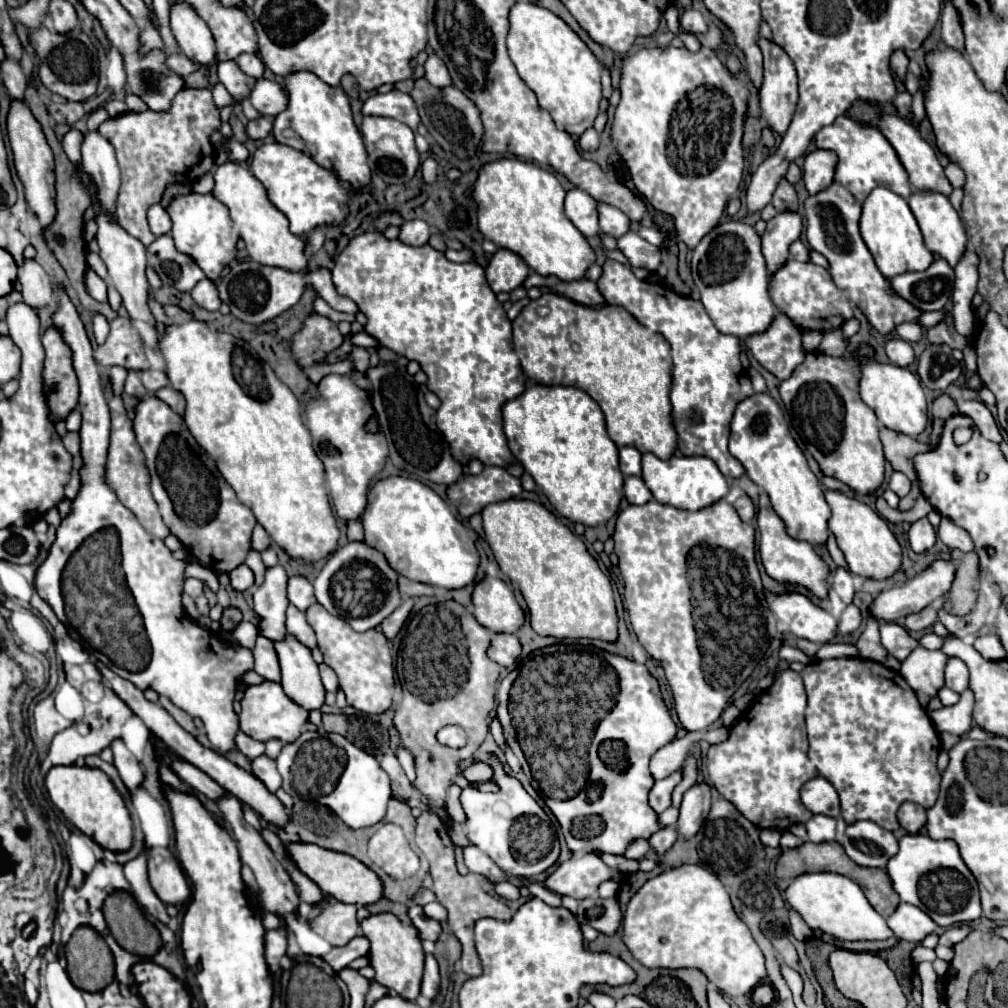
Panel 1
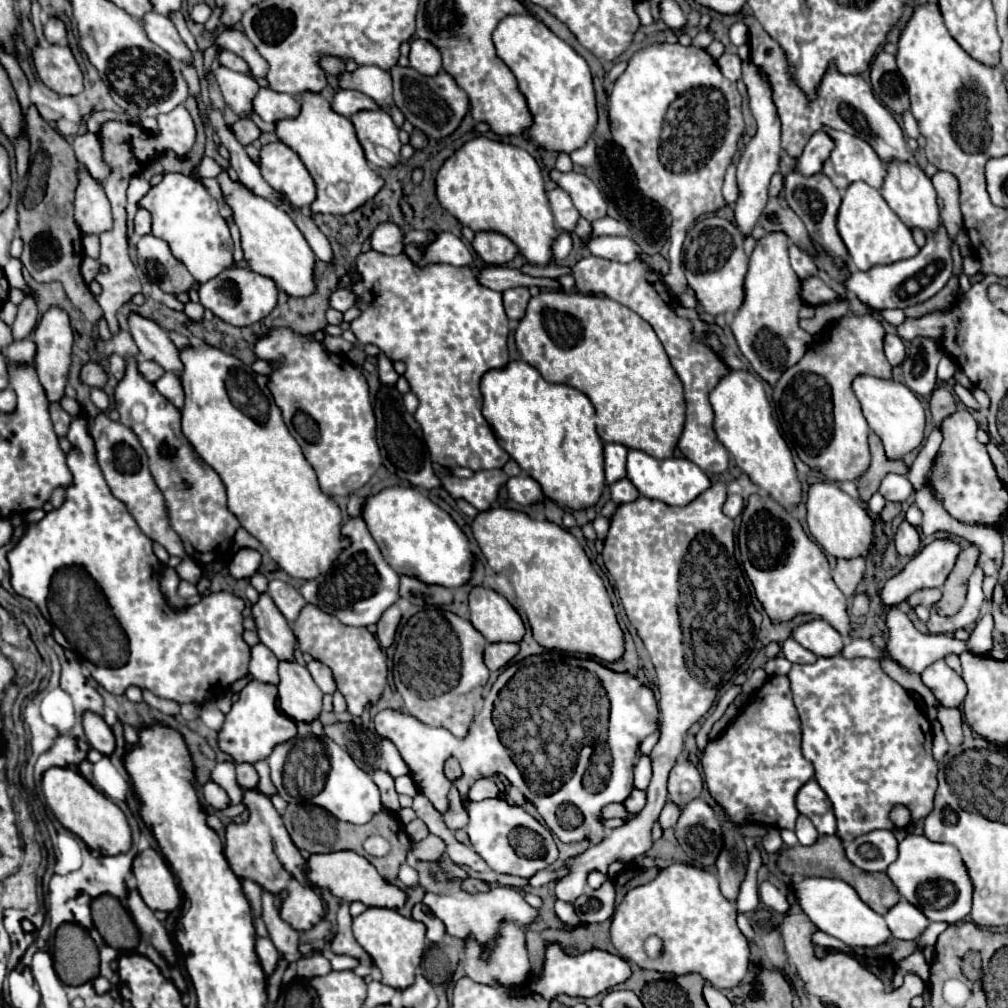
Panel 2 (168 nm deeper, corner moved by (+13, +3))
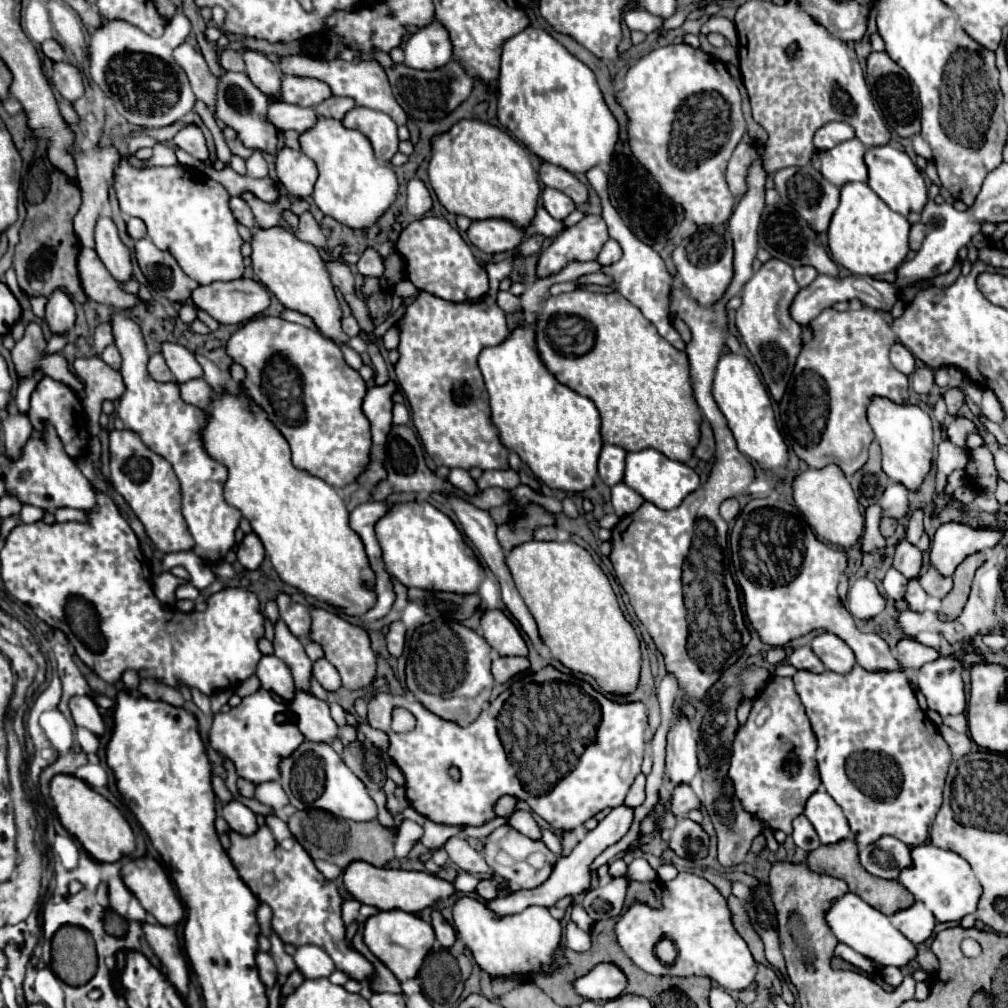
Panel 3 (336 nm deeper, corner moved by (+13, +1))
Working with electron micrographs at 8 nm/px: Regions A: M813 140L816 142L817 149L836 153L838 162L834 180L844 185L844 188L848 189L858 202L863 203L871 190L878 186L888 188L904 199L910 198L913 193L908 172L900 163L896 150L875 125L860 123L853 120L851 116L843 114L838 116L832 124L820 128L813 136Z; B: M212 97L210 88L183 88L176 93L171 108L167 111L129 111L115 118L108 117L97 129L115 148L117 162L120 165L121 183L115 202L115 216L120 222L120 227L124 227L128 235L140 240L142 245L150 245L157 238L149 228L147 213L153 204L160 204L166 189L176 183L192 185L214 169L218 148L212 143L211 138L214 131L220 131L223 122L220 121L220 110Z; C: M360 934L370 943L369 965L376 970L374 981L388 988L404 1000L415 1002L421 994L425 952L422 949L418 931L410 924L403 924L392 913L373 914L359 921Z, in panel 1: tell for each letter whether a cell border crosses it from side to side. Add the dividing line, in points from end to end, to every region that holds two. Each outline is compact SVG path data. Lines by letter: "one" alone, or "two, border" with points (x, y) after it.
A: one
B: one
C: one

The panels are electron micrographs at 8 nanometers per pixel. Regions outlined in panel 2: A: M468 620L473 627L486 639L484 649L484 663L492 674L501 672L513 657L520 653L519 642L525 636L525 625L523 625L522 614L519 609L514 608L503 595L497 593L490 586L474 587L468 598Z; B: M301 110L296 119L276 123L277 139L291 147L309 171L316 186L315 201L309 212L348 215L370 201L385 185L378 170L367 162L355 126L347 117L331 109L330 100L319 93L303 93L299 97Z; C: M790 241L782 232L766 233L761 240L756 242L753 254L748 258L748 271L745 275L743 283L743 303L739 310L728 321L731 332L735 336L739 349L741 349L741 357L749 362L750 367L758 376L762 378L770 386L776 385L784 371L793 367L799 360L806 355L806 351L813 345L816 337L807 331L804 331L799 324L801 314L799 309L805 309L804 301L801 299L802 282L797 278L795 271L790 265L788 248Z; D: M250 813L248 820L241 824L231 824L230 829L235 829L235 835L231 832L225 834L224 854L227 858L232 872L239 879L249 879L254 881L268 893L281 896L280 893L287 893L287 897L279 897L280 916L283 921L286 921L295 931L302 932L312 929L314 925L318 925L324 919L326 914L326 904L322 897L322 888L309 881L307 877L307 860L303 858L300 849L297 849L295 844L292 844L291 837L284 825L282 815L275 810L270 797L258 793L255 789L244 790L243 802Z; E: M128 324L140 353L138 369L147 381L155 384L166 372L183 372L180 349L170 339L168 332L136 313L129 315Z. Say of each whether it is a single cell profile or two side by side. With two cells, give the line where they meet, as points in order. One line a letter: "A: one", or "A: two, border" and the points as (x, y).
A: two, border (487, 643), (502, 641), (517, 643)
B: one
C: one
D: one
E: two, border (139, 357), (154, 360), (166, 371)

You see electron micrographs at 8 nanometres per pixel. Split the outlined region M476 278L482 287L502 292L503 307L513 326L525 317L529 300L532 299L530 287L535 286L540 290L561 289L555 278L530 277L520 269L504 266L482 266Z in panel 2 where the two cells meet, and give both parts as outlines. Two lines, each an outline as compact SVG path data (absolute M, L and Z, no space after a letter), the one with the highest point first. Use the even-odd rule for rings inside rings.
M482 266L476 273L477 282L482 287L492 291L506 291L512 287L538 287L540 290L560 290L560 285L555 278L530 277L520 269L504 266Z
M512 287L502 291L503 307L507 318L510 319L511 325L518 324L527 312L529 300L532 299L529 288L527 287Z

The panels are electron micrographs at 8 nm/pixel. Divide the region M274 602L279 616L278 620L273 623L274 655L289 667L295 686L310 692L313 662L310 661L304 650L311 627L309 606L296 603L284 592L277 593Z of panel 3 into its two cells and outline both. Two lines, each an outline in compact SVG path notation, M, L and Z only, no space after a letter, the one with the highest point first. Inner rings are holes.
M284 592L277 593L274 602L279 618L287 624L291 633L299 637L299 639L306 641L308 631L310 631L311 627L309 606L296 603Z
M281 618L273 624L275 630L275 639L272 641L274 655L289 667L295 686L310 692L313 662L305 654L305 641L293 635Z

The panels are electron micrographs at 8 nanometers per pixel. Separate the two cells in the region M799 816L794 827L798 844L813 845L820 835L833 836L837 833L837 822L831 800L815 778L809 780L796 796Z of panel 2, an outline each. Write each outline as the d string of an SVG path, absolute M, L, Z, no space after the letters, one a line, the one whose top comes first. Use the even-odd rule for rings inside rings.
M815 778L809 780L796 796L799 814L805 815L813 823L820 835L833 836L837 833L837 822L831 800L819 786Z
M799 814L796 821L794 833L797 836L798 844L804 846L813 845L813 843L817 841L818 837L820 837L819 832L817 832L817 829L815 829L810 819L801 814Z

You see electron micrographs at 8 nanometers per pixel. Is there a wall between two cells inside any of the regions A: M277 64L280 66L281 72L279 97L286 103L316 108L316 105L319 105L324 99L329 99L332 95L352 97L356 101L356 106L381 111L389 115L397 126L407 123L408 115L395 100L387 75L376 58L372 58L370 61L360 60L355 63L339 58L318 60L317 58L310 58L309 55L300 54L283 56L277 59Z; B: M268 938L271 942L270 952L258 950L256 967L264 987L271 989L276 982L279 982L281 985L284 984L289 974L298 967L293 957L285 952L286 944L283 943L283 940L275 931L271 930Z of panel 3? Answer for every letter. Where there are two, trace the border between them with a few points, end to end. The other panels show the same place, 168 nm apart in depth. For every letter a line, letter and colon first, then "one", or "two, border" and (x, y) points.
A: two, border (281, 73), (319, 78), (327, 85), (332, 94)
B: two, border (270, 952), (275, 964), (278, 981)

